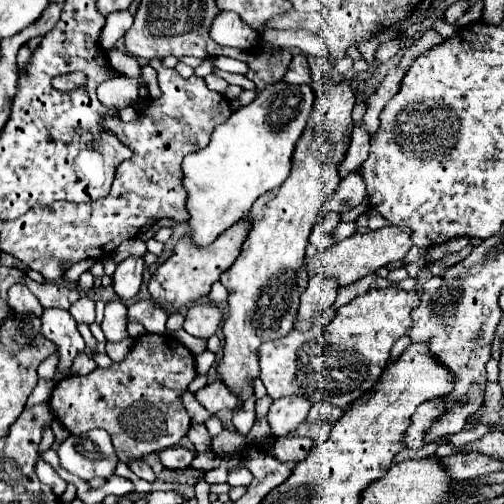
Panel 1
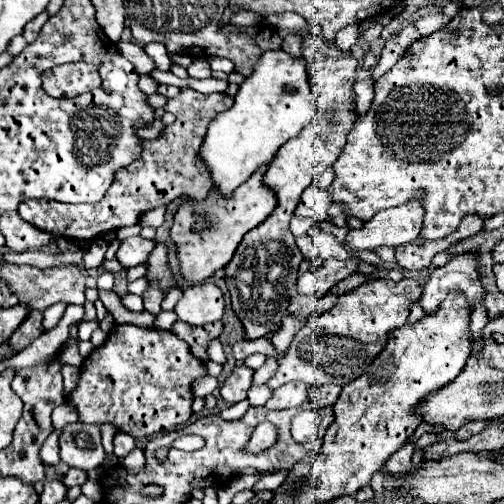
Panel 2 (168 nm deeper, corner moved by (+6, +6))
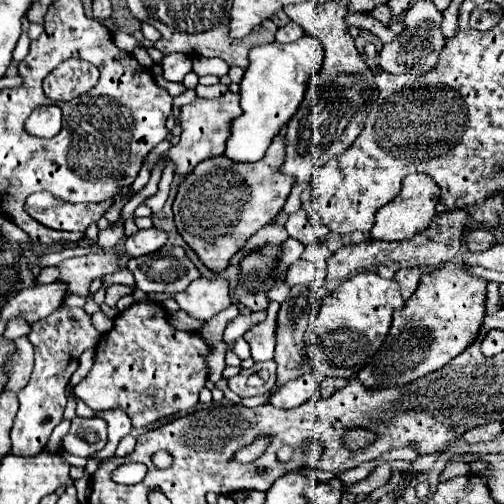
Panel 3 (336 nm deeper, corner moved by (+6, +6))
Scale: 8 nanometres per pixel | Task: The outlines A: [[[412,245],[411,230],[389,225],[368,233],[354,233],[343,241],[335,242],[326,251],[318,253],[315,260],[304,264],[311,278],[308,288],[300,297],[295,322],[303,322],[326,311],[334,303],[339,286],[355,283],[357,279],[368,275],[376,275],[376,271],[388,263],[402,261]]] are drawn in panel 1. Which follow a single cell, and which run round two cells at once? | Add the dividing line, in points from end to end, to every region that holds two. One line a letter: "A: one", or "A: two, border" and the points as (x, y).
A: two, border (311, 276), (314, 273), (326, 274), (329, 277), (335, 277), (339, 285)

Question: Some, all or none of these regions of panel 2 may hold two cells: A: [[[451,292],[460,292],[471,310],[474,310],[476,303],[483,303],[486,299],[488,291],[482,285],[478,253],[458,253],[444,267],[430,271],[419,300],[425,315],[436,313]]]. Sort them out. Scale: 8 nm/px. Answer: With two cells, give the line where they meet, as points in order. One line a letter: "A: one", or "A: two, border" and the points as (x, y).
A: one

